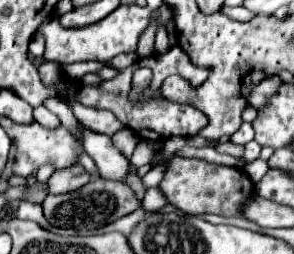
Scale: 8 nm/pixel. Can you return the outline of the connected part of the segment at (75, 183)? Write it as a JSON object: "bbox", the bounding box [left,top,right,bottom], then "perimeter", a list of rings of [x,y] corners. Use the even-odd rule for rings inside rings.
{"bbox":[48,165,92,195],"perimeter":[[[70,165],[68,169],[56,171],[56,173],[48,179],[48,187],[50,187],[50,193],[58,195],[58,193],[66,193],[66,191],[80,189],[80,187],[86,185],[90,179],[92,179],[92,173],[88,173],[82,165]]]}

